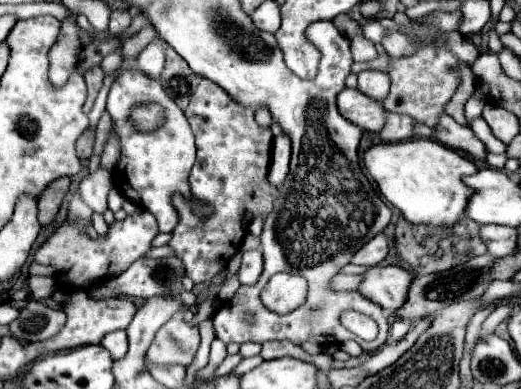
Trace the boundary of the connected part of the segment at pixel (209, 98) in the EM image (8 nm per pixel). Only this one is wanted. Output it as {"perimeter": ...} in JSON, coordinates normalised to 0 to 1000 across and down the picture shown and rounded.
{"perimeter":[[[388,203],[380,229],[367,242],[365,270],[353,285],[372,347],[376,347],[376,419],[365,445],[369,506],[411,532],[411,553],[399,568],[384,568],[349,501],[330,506],[330,527],[342,548],[342,578],[330,594],[322,635],[357,681],[361,712],[372,728],[403,728],[426,702],[476,604],[476,584],[491,558],[514,558],[526,522],[530,476],[514,465],[522,337],[503,326],[488,306],[488,275],[453,265],[426,224],[399,203]]]}

